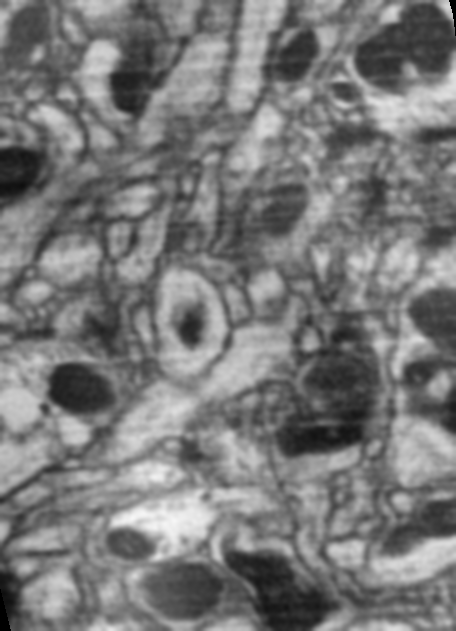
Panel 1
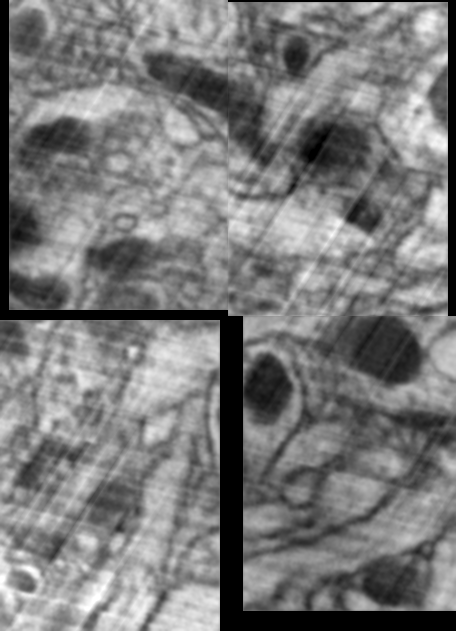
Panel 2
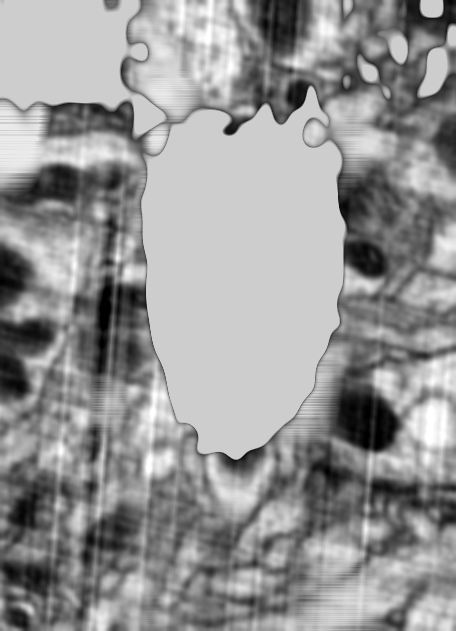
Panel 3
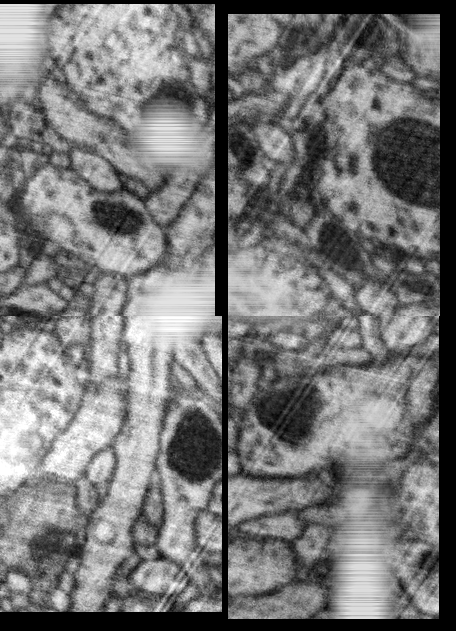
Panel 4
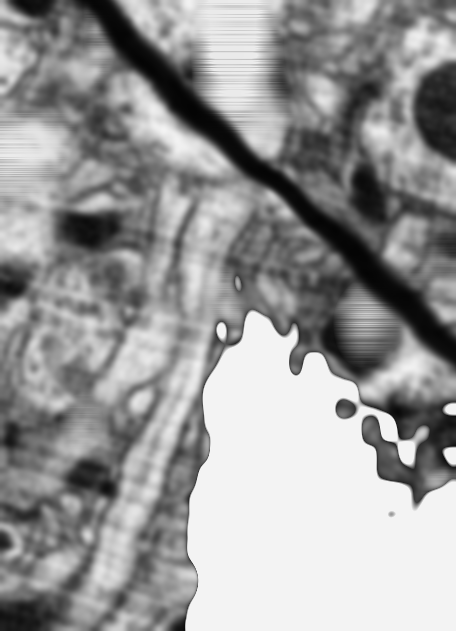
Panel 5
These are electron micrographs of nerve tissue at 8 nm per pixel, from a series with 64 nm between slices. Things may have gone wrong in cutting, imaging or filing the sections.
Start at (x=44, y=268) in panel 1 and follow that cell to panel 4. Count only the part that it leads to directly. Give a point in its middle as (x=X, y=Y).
(x=247, y=566)

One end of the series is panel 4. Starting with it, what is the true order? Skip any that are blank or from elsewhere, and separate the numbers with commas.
4, 5, 2, 3, 1

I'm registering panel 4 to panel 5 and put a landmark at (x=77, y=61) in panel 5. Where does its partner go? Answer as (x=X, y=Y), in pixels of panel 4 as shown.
(x=0, y=165)

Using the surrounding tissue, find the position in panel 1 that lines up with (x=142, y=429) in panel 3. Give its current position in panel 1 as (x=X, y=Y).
(x=290, y=310)

